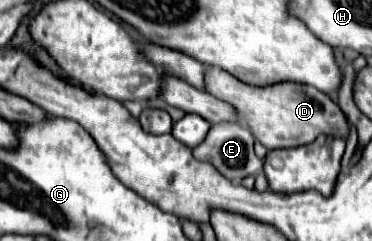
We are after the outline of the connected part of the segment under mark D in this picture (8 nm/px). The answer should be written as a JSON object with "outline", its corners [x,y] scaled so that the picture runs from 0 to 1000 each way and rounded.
{"outline":[[[551,270],[551,378],[616,427],[637,469],[637,502],[664,519],[685,577],[718,618],[825,602],[841,593],[863,552],[922,577],[933,568],[933,502],[911,436],[890,419],[884,394],[852,378],[847,361],[820,361],[815,344],[734,344],[734,361],[680,361],[648,344],[589,278]]]}

